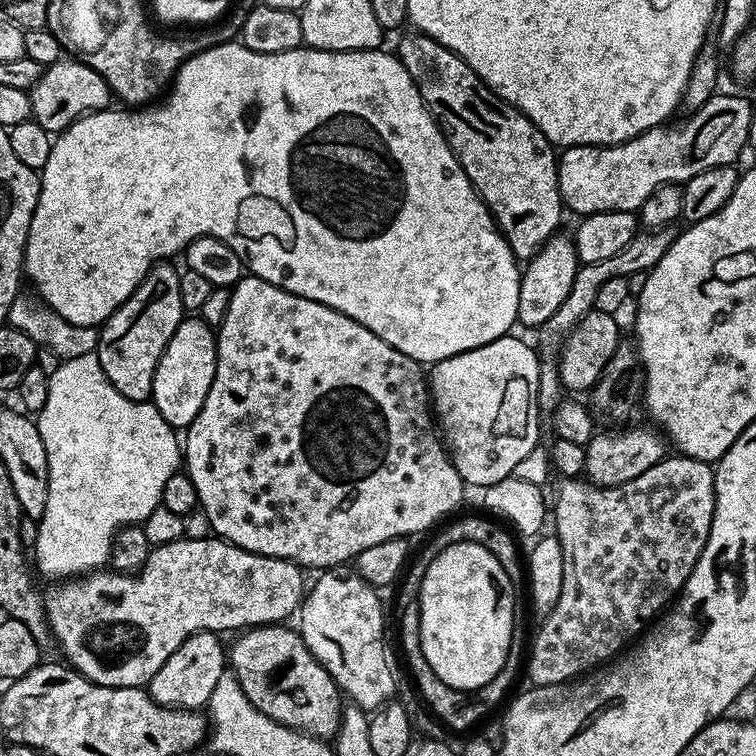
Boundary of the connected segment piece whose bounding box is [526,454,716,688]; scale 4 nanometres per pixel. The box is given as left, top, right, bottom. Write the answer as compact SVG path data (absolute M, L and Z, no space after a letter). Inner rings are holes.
M672 454L658 461L654 466L650 466L650 470L646 470L646 474L638 474L638 478L630 478L630 482L622 482L622 486L599 488L584 478L564 478L559 482L561 484L556 492L554 534L562 542L562 594L558 594L558 602L554 602L551 610L541 619L544 621L541 622L540 629L537 630L536 637L532 640L528 660L526 656L526 676L528 672L529 680L527 683L537 688L566 684L583 677L585 673L597 666L607 665L617 653L627 649L673 603L674 598L683 593L684 584L690 578L706 546L706 538L710 538L710 526L714 518L714 502L716 501L716 474L713 465L707 460L695 460L679 454Z

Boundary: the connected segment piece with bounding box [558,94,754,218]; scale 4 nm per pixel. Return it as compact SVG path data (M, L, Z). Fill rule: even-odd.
M717 94L711 96L697 112L691 113L681 128L651 128L624 144L583 144L563 149L558 156L558 186L563 207L577 212L580 218L595 212L639 213L642 202L646 202L660 184L683 185L685 180L694 178L694 174L702 174L702 170L723 164L735 165L740 151L745 151L748 143L750 114L753 111L754 104L744 96Z

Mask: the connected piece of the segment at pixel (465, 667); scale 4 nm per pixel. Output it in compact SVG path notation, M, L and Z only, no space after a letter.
M458 542L454 546L446 546L438 554L438 558L434 558L430 562L430 566L426 566L426 574L420 583L420 595L418 597L418 607L420 609L420 649L426 658L426 662L430 662L430 670L434 670L434 674L438 674L438 678L442 678L442 682L446 682L446 686L457 688L462 693L473 694L479 693L487 686L488 681L492 680L504 668L507 662L512 644L512 607L515 606L516 600L512 597L514 585L510 582L510 578L506 574L506 570L502 570L502 562L498 562L498 558L494 558L494 554L490 550L486 550L486 546L478 546L474 542Z

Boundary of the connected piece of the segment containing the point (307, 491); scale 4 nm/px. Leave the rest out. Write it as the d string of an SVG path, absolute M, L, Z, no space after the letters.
M251 274L241 276L240 281L230 289L230 306L216 332L214 382L210 386L210 394L206 394L206 402L202 402L202 410L198 410L198 418L194 418L183 437L182 464L197 491L199 507L202 510L204 508L204 516L219 539L229 540L234 546L250 550L254 554L293 560L304 570L327 570L344 566L355 561L362 550L378 546L378 542L412 538L415 532L427 533L433 526L453 515L451 512L463 502L466 491L465 482L452 464L434 427L430 384L420 361L402 354L402 350L394 350L390 342L382 342L378 334L354 322L354 318L346 318L346 314L322 302L290 294Z

